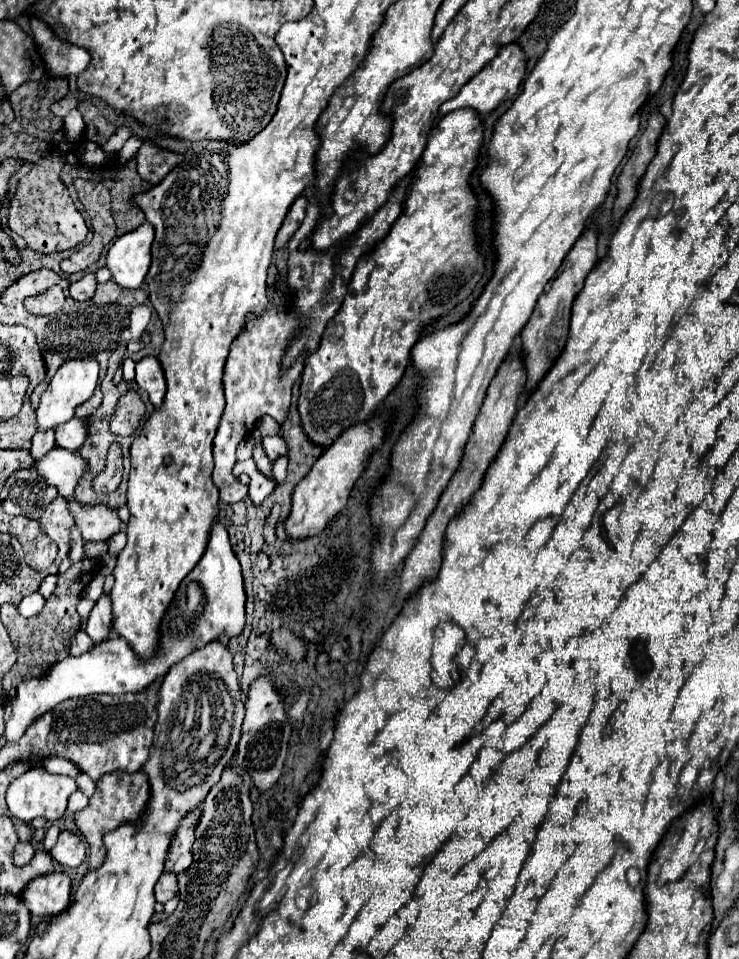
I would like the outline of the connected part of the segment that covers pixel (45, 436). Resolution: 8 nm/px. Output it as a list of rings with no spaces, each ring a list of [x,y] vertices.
[[[37,432],[37,434],[33,436],[33,446],[31,446],[31,456],[33,456],[33,460],[43,458],[53,446],[55,446],[55,436],[53,436],[53,432]]]

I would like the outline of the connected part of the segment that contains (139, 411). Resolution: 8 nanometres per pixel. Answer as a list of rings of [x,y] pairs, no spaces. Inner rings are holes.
[[[127,390],[117,406],[115,406],[115,412],[109,420],[109,430],[117,436],[133,436],[139,428],[139,422],[145,414],[145,404],[143,400],[137,396],[135,390]]]

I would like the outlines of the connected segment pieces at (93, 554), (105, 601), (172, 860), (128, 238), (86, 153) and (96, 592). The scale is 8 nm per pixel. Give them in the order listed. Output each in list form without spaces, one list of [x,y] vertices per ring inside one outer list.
[[[91,542],[91,544],[85,544],[85,556],[87,558],[101,558],[107,552],[107,548],[109,548],[107,542]]]
[[[107,592],[107,594],[103,594],[103,596],[95,602],[95,606],[93,606],[93,610],[91,610],[89,618],[87,618],[87,628],[85,628],[85,632],[93,638],[95,644],[99,644],[101,640],[105,640],[105,638],[109,636],[111,620],[113,620],[113,618],[111,618],[111,594]]]
[[[197,808],[197,810],[189,812],[183,818],[183,822],[181,822],[177,834],[175,834],[173,846],[169,848],[169,856],[167,856],[167,862],[165,862],[165,870],[167,872],[175,872],[177,874],[177,872],[183,872],[185,868],[191,866],[191,862],[193,862],[193,852],[191,852],[193,830],[195,830],[195,824],[197,824],[199,816],[201,816],[201,810]]]
[[[147,222],[123,234],[107,252],[111,280],[123,288],[139,288],[151,264],[151,242],[153,228]]]
[[[85,142],[85,148],[81,150],[81,160],[87,166],[101,166],[105,162],[105,152],[95,142]]]
[[[99,572],[91,582],[89,582],[89,586],[85,588],[85,592],[83,592],[83,596],[87,598],[87,600],[97,600],[101,594],[103,594],[103,582],[105,582],[105,576]]]

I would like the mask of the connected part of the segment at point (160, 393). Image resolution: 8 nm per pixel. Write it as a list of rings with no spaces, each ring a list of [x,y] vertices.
[[[147,356],[135,364],[135,382],[141,390],[149,394],[149,400],[155,408],[161,408],[163,396],[167,394],[167,382],[163,378],[163,368],[157,358]]]

